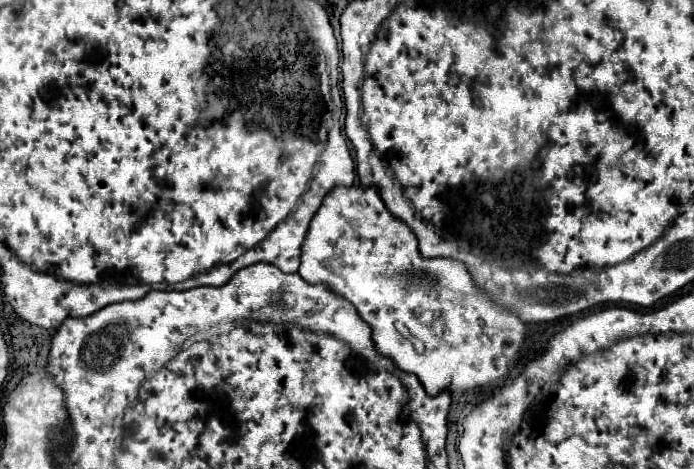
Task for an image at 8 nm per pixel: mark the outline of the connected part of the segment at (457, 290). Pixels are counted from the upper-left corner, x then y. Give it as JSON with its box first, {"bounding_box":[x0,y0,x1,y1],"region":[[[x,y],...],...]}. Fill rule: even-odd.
{"bounding_box":[299,185,525,395],"region":[[[353,185],[353,187],[335,187],[325,199],[323,199],[323,205],[319,207],[319,211],[315,213],[315,217],[311,219],[311,227],[307,231],[307,237],[305,237],[305,243],[303,243],[303,251],[301,251],[301,267],[299,267],[299,275],[307,281],[307,283],[325,283],[329,285],[333,291],[337,291],[339,295],[343,295],[347,301],[351,301],[357,309],[357,313],[361,315],[361,319],[365,323],[371,325],[373,329],[373,341],[375,341],[375,347],[381,355],[387,355],[395,361],[395,365],[405,373],[415,373],[419,377],[419,381],[423,383],[425,391],[429,395],[437,395],[439,391],[443,389],[449,389],[449,391],[471,391],[475,387],[483,387],[483,385],[493,385],[497,383],[499,379],[503,379],[507,373],[509,373],[509,365],[511,361],[515,359],[523,339],[525,339],[525,323],[511,311],[507,311],[505,307],[493,303],[487,293],[483,293],[473,281],[471,281],[471,275],[467,271],[467,267],[461,263],[461,261],[455,261],[455,259],[423,259],[419,255],[419,249],[417,249],[417,237],[411,233],[411,229],[401,223],[399,219],[395,219],[385,207],[383,207],[383,201],[377,193],[377,189],[373,187],[361,187],[361,185]]]}

